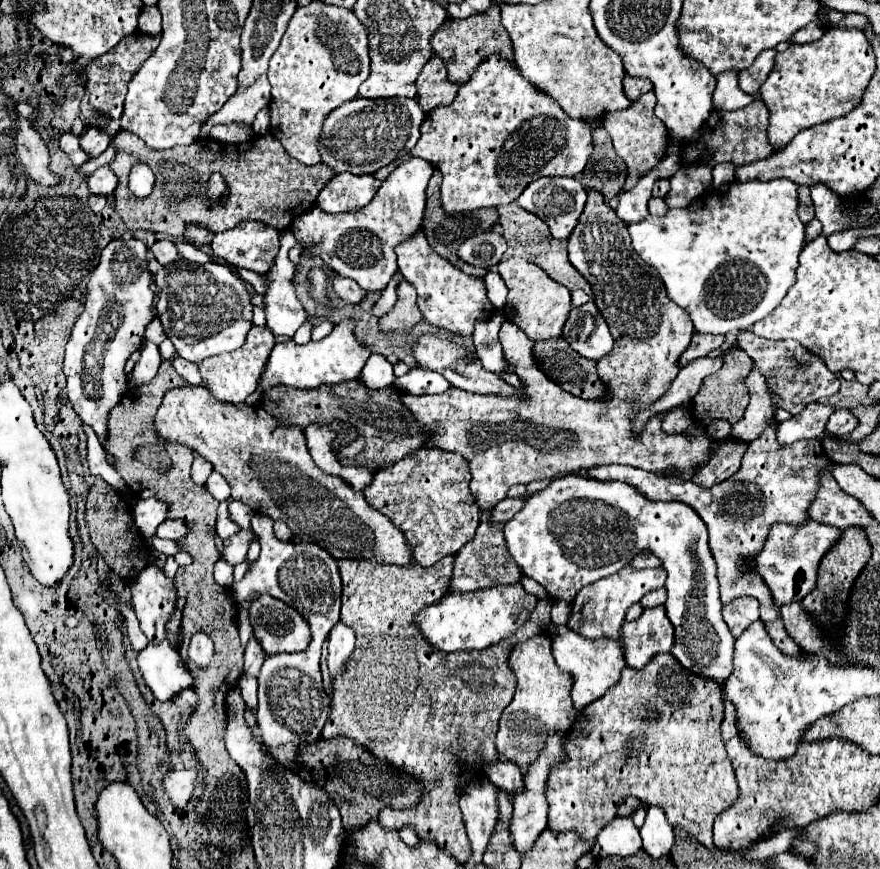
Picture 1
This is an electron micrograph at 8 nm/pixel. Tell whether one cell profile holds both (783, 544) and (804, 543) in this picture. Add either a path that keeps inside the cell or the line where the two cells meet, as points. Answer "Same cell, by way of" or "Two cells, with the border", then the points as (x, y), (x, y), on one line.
Same cell, by way of (794, 543)

